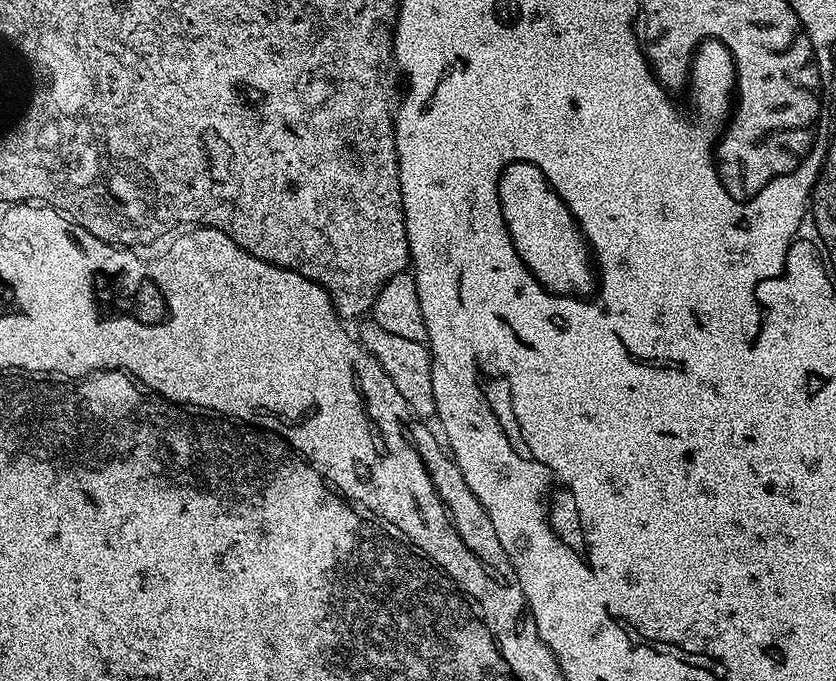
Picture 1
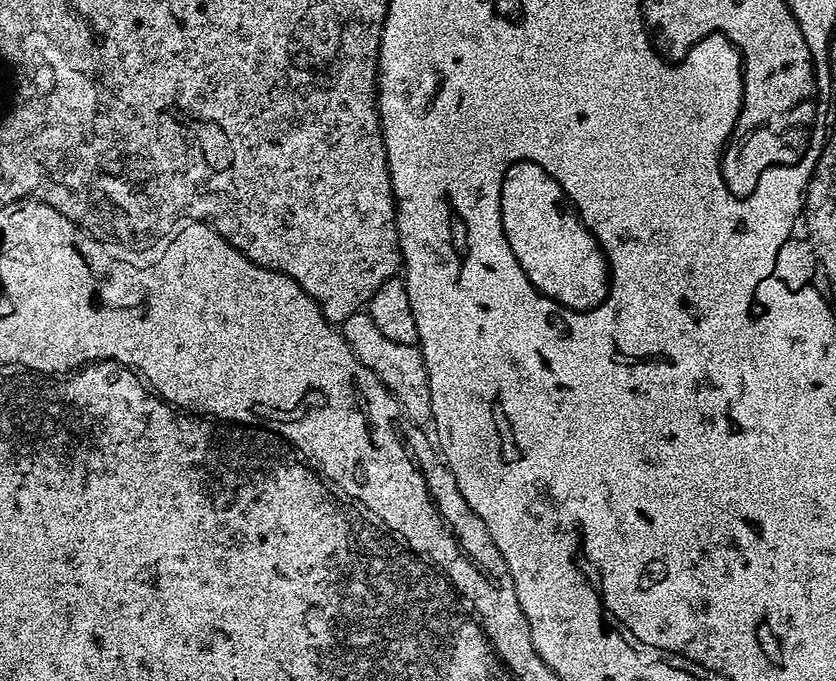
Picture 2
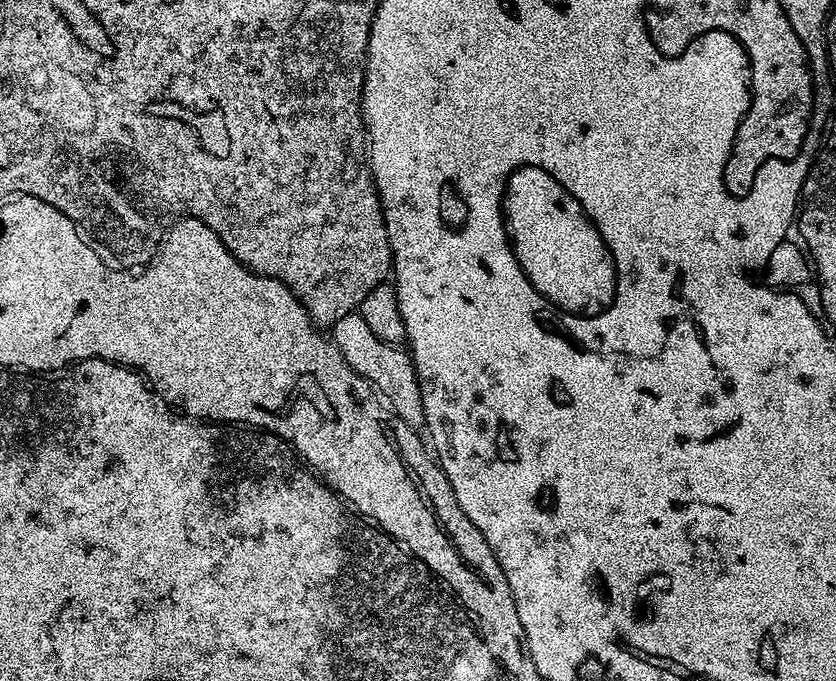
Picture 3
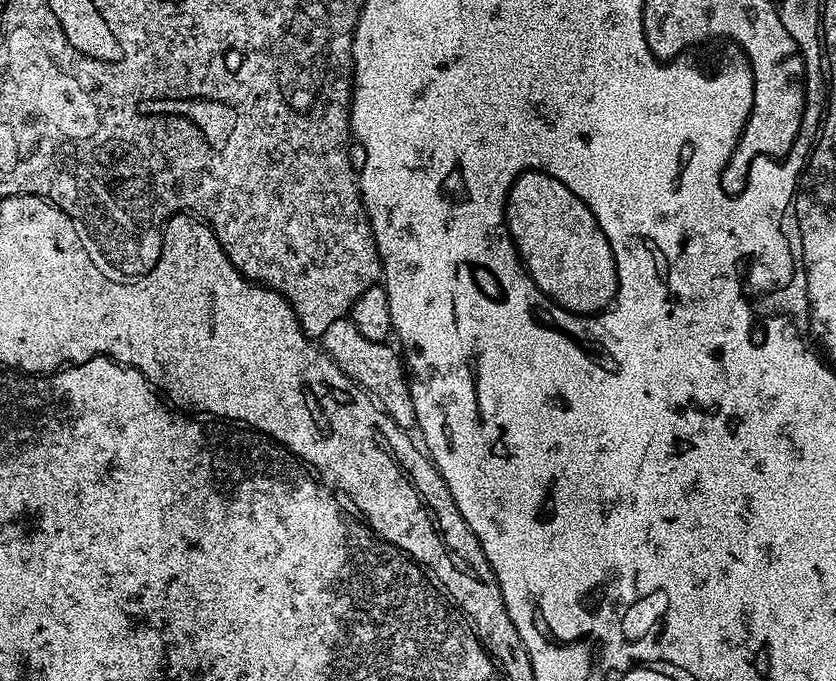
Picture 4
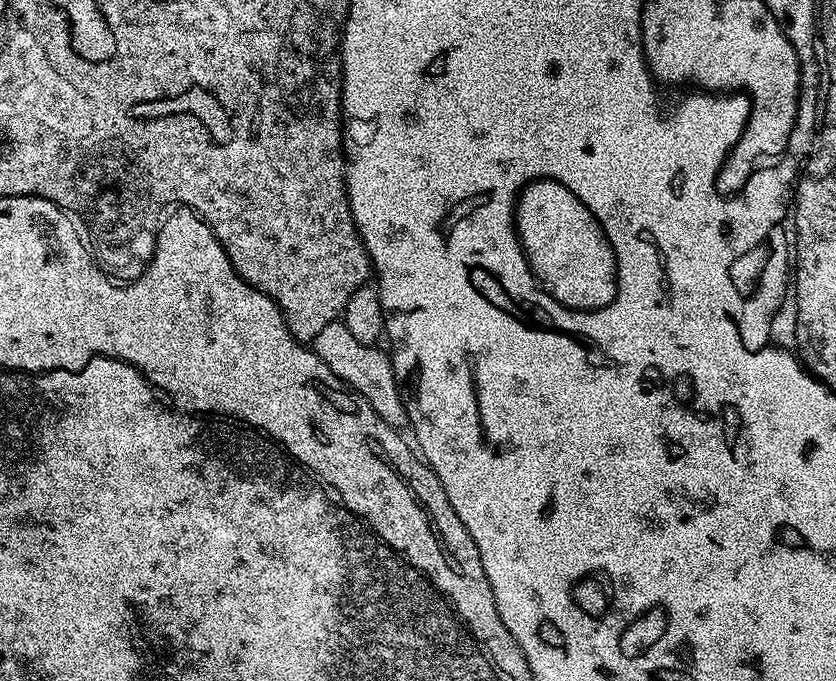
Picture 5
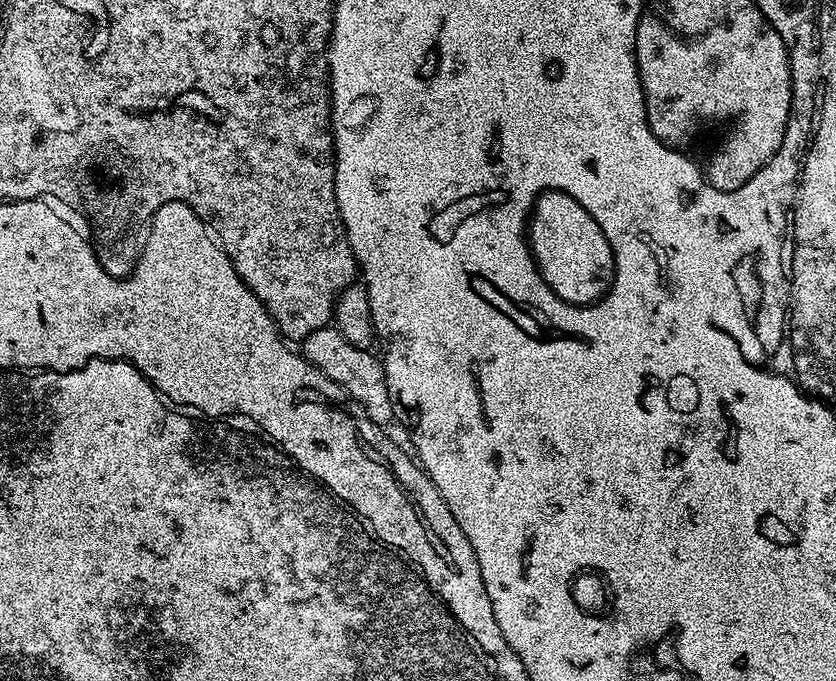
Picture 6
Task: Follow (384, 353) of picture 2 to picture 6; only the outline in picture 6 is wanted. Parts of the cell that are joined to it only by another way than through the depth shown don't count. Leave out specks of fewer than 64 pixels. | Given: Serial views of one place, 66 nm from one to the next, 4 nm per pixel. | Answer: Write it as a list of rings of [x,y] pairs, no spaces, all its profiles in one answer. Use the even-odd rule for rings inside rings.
[[[335,326],[314,330],[314,334],[310,334],[302,342],[302,355],[318,370],[322,370],[326,378],[338,382],[348,399],[362,406],[370,422],[387,429],[388,423],[396,420],[394,406],[390,402],[390,390],[386,386],[384,366],[379,355],[372,356],[373,353],[369,350],[358,350],[358,346],[350,346],[350,342],[342,338]]]

